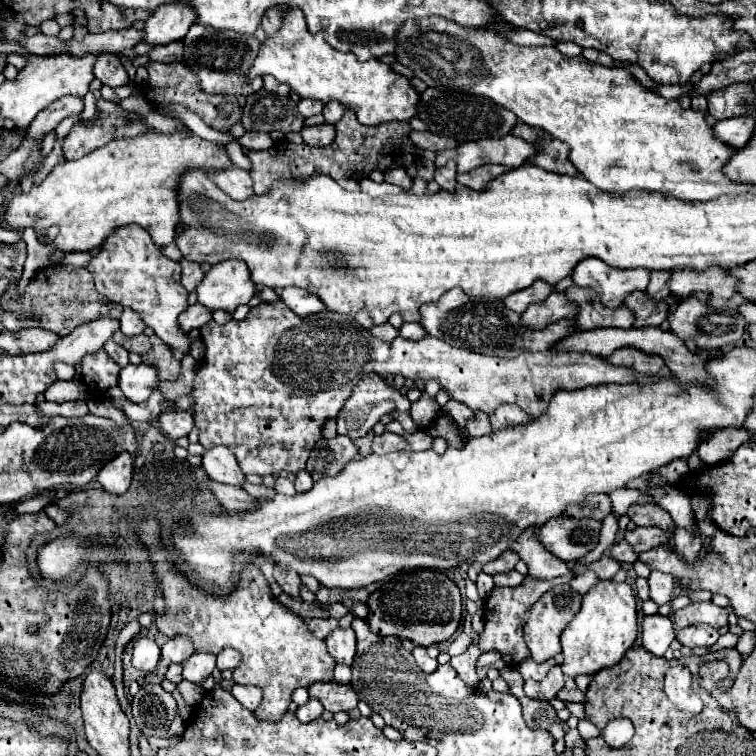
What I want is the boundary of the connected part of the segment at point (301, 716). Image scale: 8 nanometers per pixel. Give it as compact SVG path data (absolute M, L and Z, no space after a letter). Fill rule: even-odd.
M310 698L304 706L298 706L296 716L298 716L298 720L300 720L300 722L312 722L312 720L320 718L320 714L322 714L322 712L324 712L322 704L320 704L318 700Z

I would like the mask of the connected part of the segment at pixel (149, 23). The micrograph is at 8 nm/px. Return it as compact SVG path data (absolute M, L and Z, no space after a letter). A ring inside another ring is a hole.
M164 4L146 20L144 42L170 44L182 40L194 22L192 4Z

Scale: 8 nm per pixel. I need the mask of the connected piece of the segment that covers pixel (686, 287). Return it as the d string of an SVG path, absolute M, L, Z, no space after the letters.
M706 268L706 272L672 272L668 284L672 294L680 298L692 296L694 292L708 292L714 298L710 306L724 310L738 310L742 304L752 302L736 290L734 276L722 272L722 268Z

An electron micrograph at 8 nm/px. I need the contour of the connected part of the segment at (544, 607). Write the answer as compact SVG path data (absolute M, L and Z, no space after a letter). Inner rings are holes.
M558 584L558 588L552 588L542 596L542 600L538 600L538 604L534 604L524 624L524 640L534 662L546 662L548 658L554 658L560 652L560 634L576 616L580 604L582 596L570 584Z

